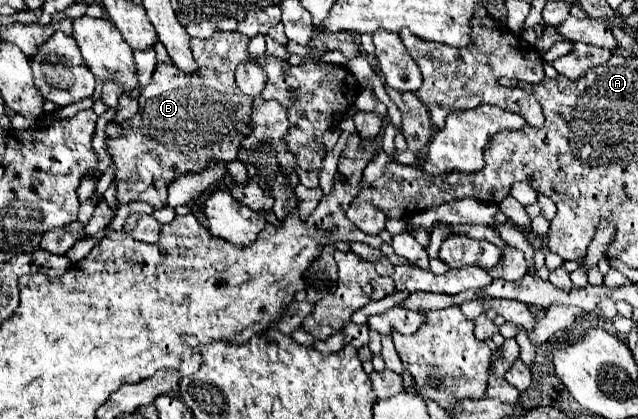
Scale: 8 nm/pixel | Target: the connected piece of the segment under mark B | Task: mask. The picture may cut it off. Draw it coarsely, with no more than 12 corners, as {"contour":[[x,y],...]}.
{"contour":[[192,38],[201,72],[157,66],[123,136],[117,202],[167,206],[169,184],[237,158],[253,100],[249,38]]}

